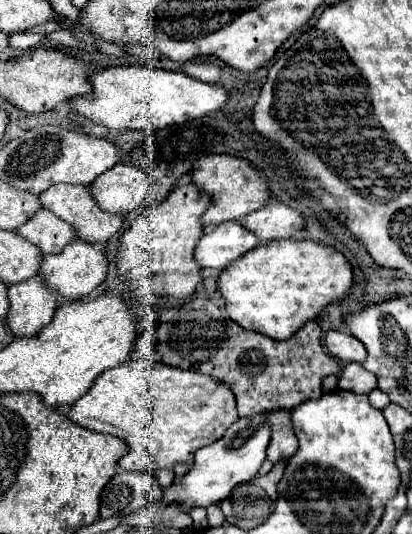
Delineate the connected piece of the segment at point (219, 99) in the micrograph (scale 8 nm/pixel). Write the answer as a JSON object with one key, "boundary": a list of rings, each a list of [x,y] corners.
{"boundary":[[[119,66],[105,68],[91,76],[93,92],[71,100],[71,106],[107,126],[107,128],[131,128],[131,130],[161,130],[173,124],[183,124],[193,118],[203,118],[211,112],[221,110],[229,92],[221,84],[209,84],[187,76],[185,72],[147,68],[147,66]]]}

